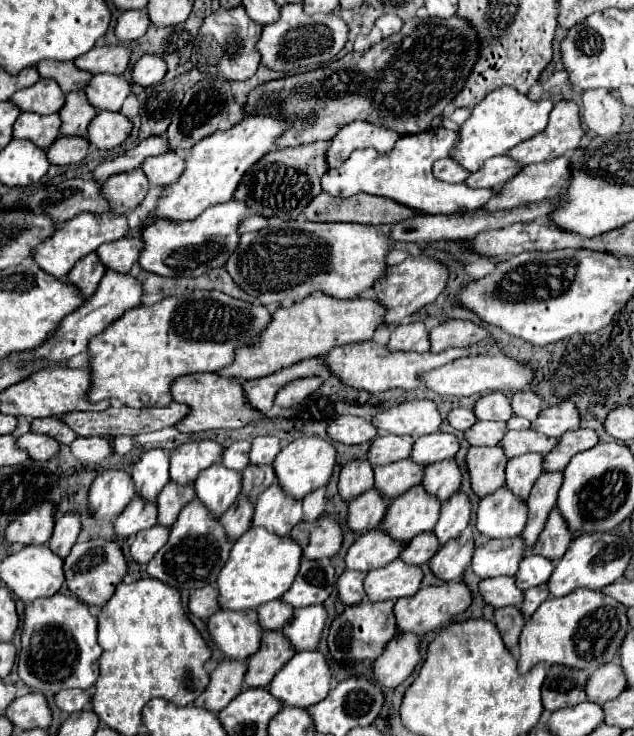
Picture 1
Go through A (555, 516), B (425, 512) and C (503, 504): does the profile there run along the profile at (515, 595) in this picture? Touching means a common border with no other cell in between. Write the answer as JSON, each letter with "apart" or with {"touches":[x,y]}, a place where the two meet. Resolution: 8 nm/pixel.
{"A":"apart","B":"apart","C":"apart"}

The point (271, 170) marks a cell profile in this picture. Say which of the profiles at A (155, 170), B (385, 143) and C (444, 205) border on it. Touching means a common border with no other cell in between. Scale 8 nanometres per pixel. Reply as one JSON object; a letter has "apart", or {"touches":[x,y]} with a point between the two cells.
{"A":"apart","B":{"touches":[323,155]},"C":{"touches":[320,179]}}

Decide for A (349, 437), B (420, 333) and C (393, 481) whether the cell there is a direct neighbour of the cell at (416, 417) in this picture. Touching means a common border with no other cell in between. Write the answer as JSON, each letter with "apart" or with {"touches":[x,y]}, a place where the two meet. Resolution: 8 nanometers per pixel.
{"A":{"touches":[375,426]},"B":"apart","C":"apart"}

